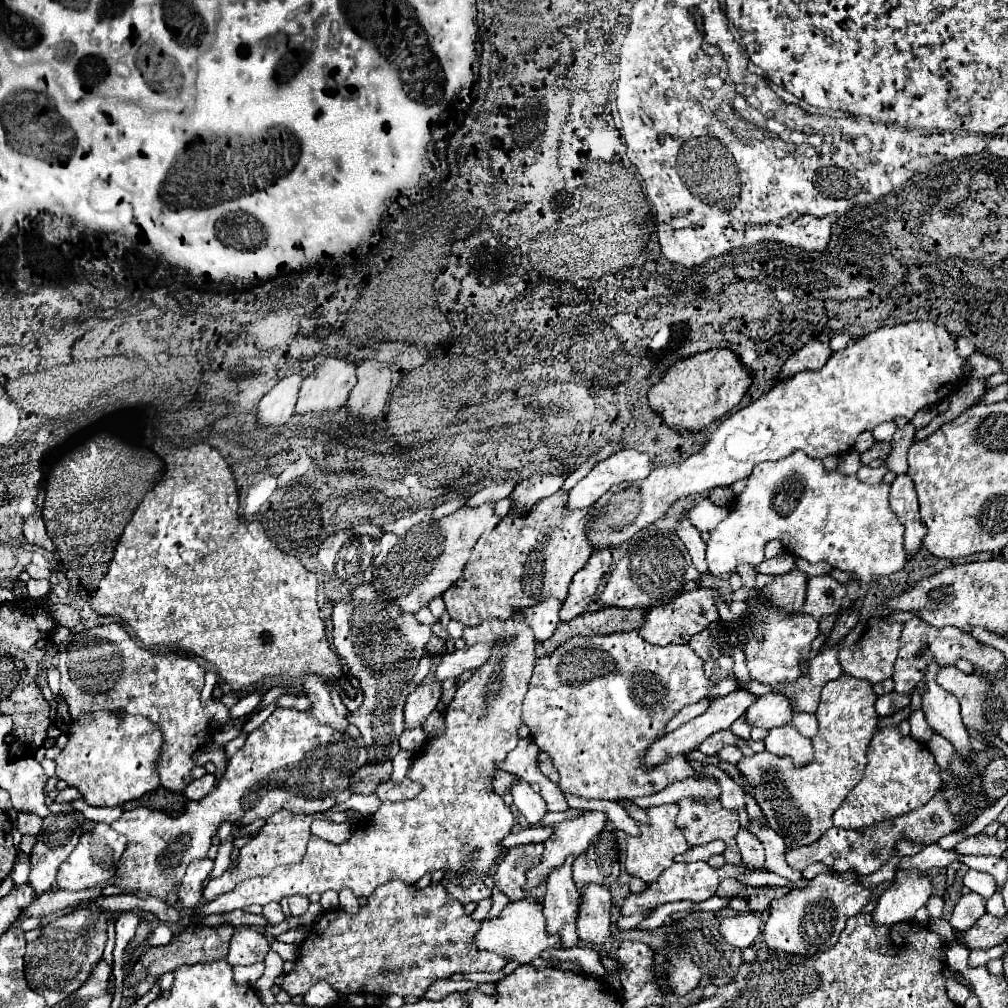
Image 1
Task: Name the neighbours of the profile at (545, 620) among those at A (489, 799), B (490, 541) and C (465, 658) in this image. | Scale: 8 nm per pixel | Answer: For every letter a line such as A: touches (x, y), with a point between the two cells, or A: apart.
A: touches (528, 625)
B: touches (543, 601)
C: apart

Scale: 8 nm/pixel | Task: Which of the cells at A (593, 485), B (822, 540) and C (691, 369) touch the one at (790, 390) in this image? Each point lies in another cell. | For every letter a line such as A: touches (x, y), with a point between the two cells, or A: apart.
A: touches (621, 484)
B: touches (782, 458)
C: touches (729, 412)

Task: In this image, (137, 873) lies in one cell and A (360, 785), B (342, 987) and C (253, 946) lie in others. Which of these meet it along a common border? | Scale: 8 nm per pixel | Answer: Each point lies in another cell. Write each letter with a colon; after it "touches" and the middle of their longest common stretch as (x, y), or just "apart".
A: touches (354, 772)
B: apart
C: apart

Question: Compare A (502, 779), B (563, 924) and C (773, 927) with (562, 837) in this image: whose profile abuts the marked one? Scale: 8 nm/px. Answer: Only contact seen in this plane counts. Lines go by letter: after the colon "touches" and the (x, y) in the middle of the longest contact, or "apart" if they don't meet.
A: apart
B: touches (561, 865)
C: apart

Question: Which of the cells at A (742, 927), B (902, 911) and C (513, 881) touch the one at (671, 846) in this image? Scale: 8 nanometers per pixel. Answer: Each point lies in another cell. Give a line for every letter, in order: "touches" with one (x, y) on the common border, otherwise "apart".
A: apart
B: apart
C: apart

